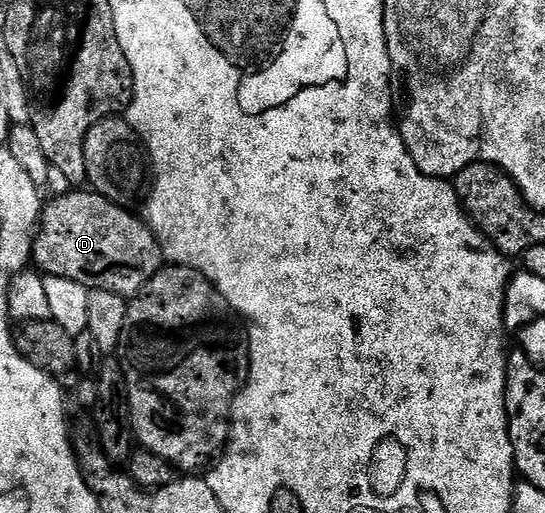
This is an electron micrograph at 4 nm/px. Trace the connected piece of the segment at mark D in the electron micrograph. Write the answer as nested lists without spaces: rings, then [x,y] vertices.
[[[89,188],[46,201],[33,240],[32,265],[42,275],[78,281],[89,291],[115,292],[132,299],[163,268],[157,237],[133,213]]]

